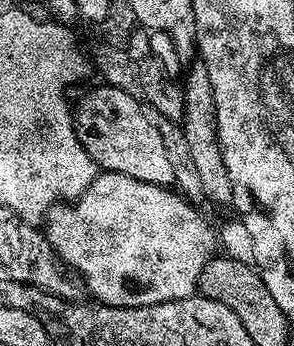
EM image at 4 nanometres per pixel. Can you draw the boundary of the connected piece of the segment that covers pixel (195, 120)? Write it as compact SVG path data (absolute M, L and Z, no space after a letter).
M194 61L190 72L186 75L186 83L182 87L184 113L180 126L188 141L188 149L192 152L192 162L196 164L196 174L200 176L202 194L214 203L233 204L232 181L228 181L228 169L224 169L224 157L218 144L216 129L216 101L212 97L212 85L208 81L208 69L201 61Z

